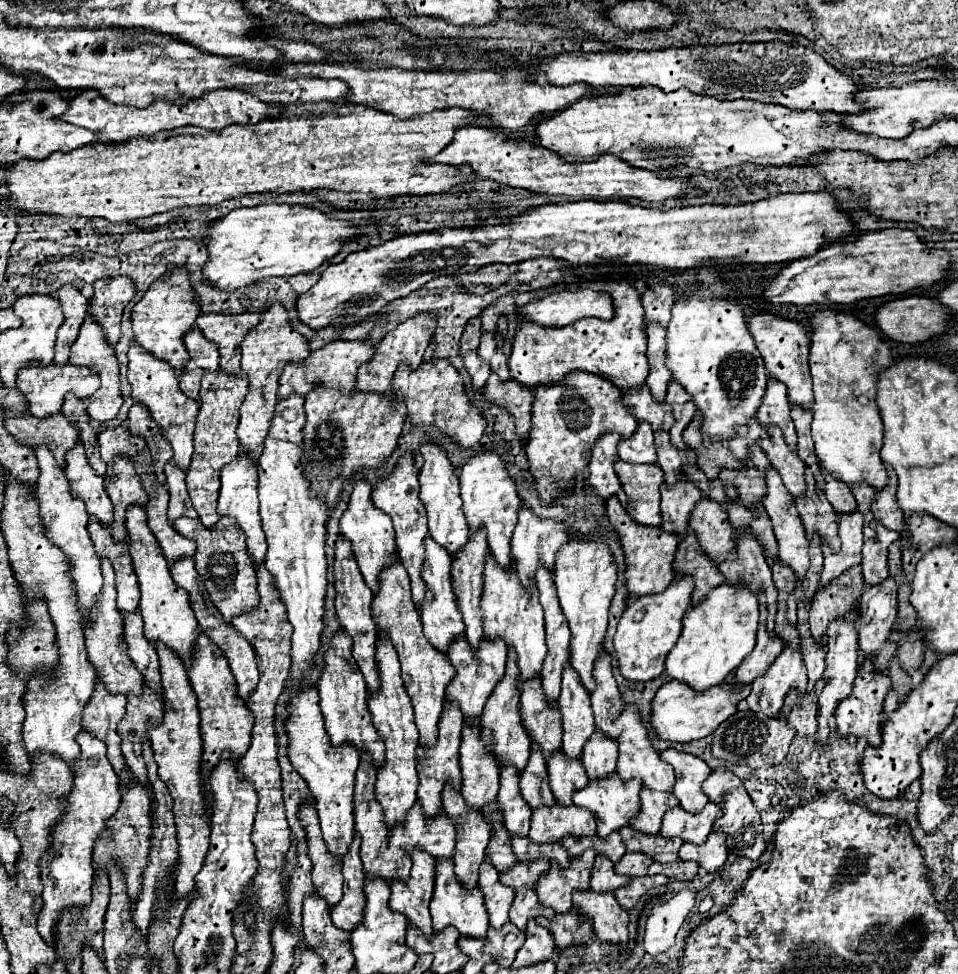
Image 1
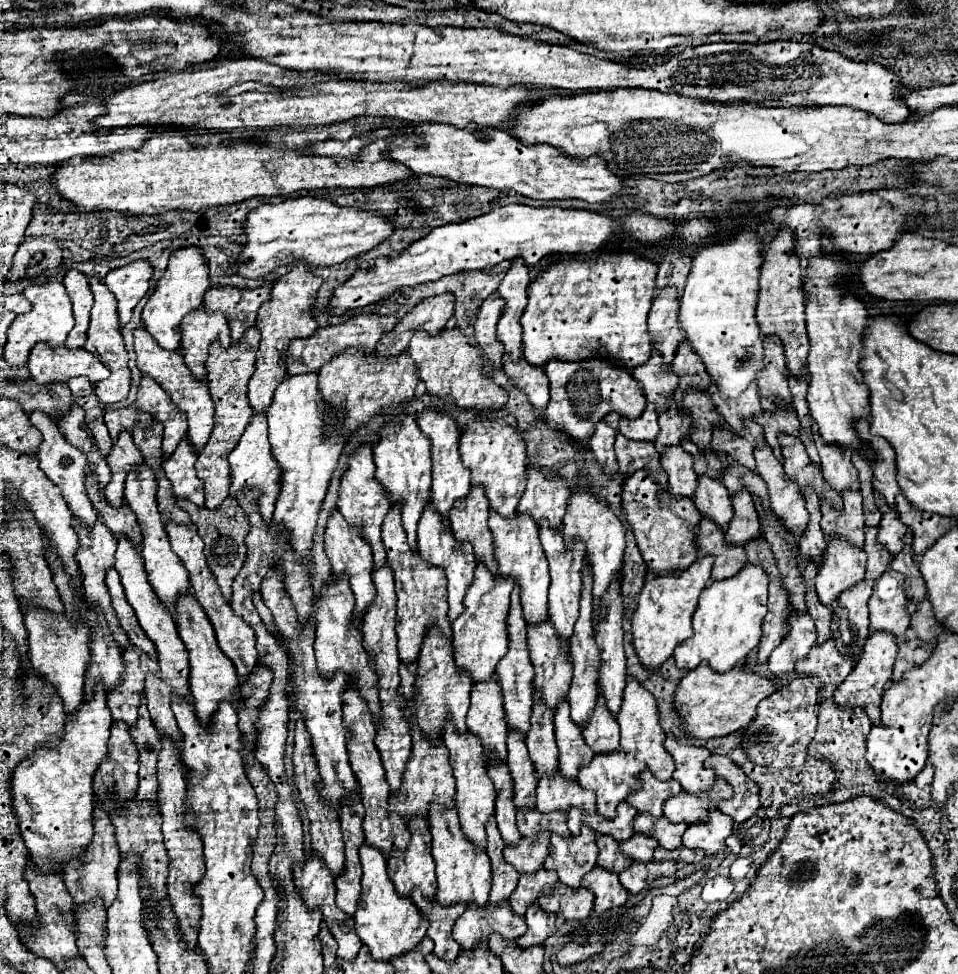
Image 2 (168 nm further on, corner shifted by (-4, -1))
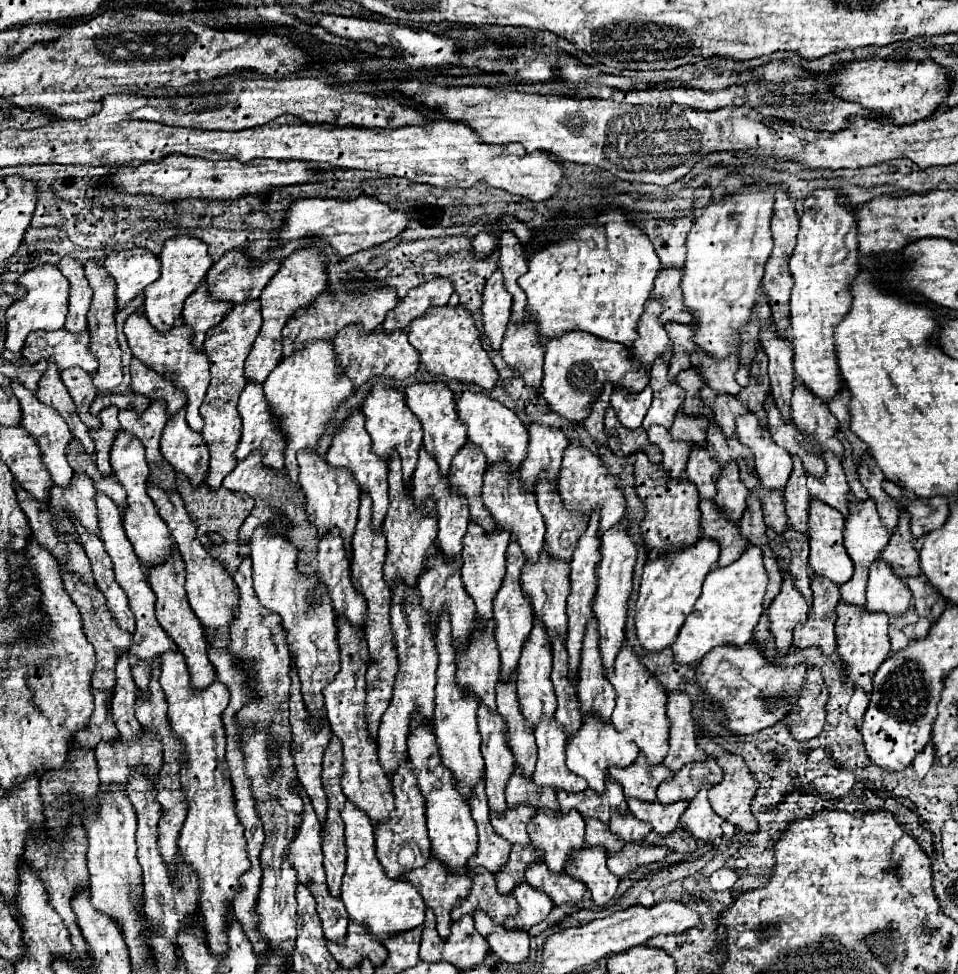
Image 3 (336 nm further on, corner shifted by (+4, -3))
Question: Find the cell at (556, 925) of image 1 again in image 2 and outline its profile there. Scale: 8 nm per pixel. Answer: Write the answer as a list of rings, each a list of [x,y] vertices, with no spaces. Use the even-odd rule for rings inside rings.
[[[560,881],[552,889],[552,895],[540,895],[540,899],[538,899],[538,905],[546,913],[562,915],[564,919],[588,917],[588,913],[592,911],[592,903],[594,903],[592,891],[588,891],[584,887],[578,887],[576,891],[572,891],[570,887],[564,887],[564,883],[560,883]]]

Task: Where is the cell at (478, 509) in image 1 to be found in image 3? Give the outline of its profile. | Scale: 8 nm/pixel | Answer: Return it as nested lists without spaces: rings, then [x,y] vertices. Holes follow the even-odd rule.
[[[466,391],[458,399],[458,421],[462,421],[468,429],[468,443],[482,449],[486,455],[488,465],[494,463],[508,463],[510,473],[518,471],[528,449],[528,429],[522,425],[522,421],[510,411],[508,407],[500,405],[498,401],[490,399],[484,393],[470,393]]]

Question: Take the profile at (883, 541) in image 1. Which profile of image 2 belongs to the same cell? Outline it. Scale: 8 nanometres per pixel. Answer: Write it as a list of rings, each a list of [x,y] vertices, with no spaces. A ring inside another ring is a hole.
[[[876,496],[875,504],[881,508],[882,521],[880,521],[880,533],[878,533],[878,541],[888,547],[888,551],[892,555],[896,555],[902,547],[902,537],[906,533],[906,525],[900,521],[900,515],[896,509],[890,509],[882,496]]]

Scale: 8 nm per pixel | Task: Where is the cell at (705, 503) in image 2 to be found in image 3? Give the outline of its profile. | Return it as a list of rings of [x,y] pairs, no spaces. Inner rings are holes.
[[[692,445],[688,467],[686,467],[686,479],[692,481],[698,489],[700,499],[710,499],[716,495],[716,481],[722,473],[722,467],[708,455],[708,449],[696,449]]]

